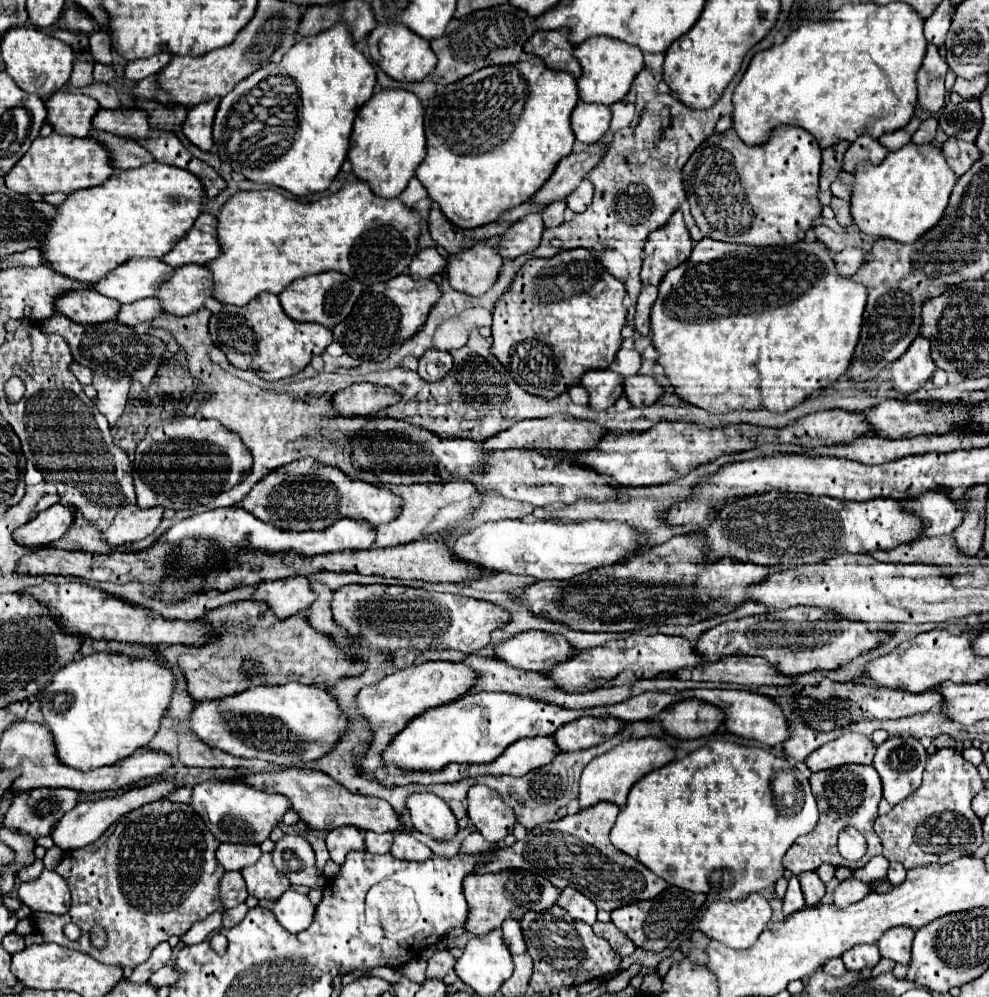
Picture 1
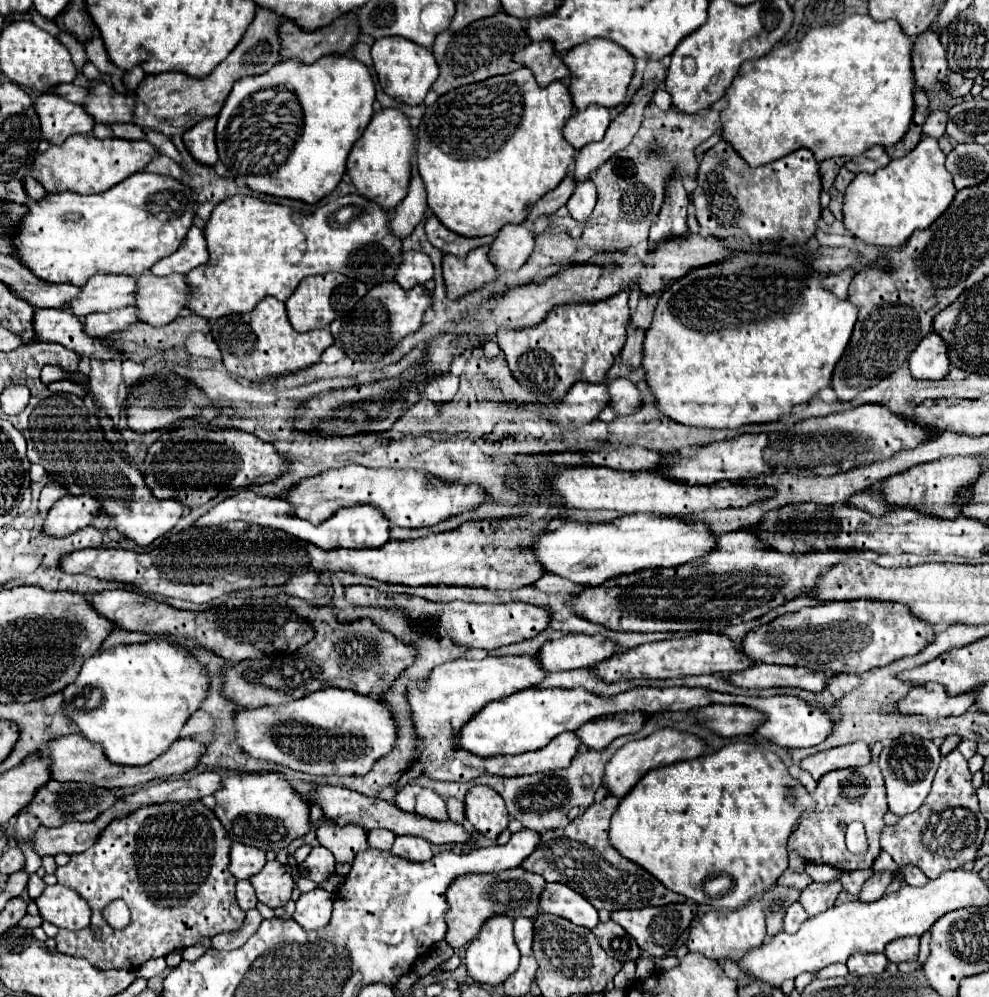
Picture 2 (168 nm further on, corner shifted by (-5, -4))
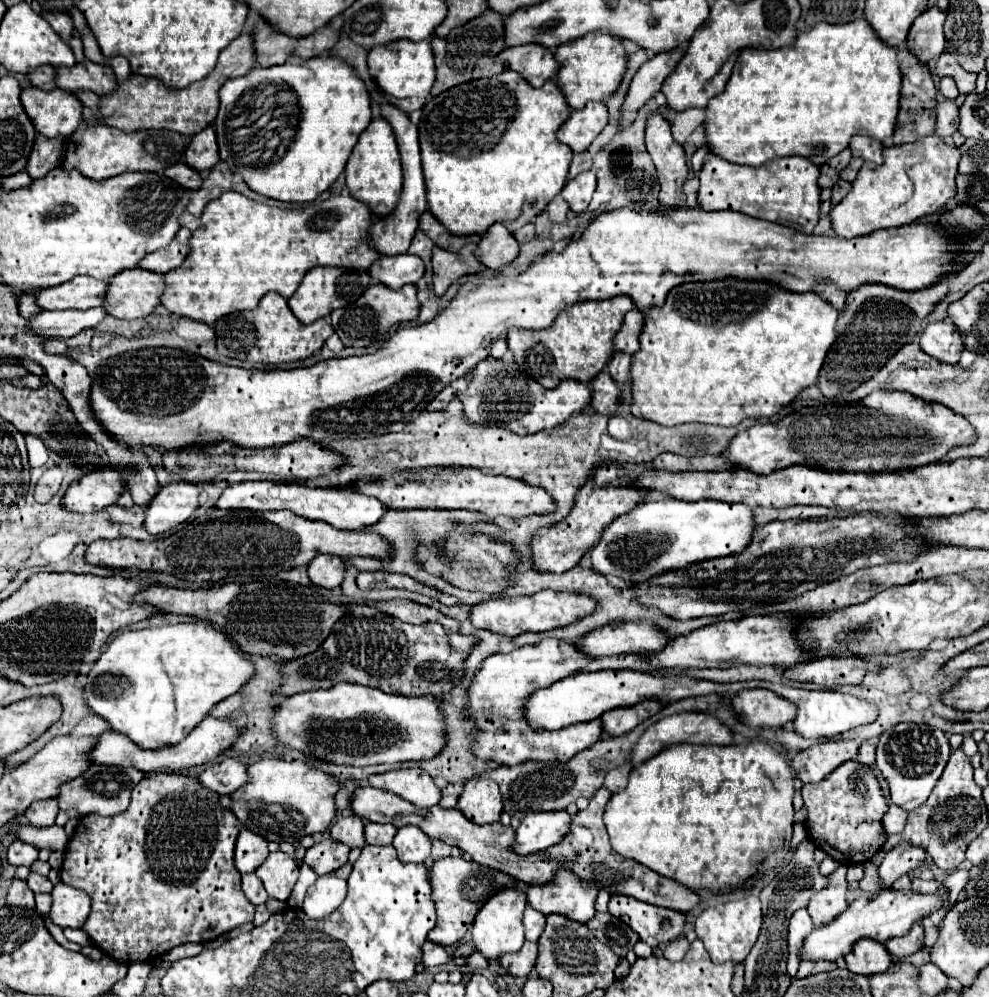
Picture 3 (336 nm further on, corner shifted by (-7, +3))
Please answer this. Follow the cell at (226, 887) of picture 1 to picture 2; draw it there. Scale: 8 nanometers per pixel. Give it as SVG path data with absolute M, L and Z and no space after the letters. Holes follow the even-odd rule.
M238 881L236 883L236 899L244 911L256 907L258 899L256 899L256 893L254 893L254 887L250 885L250 881Z

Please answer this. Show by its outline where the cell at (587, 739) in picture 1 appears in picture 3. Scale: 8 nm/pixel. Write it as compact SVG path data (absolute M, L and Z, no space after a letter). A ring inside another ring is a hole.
M640 702L640 704L628 706L628 708L608 710L600 718L604 734L608 734L608 736L622 736L622 734L630 732L640 722L644 722L644 710L646 710L646 718L650 718L652 714L658 712L658 704L656 702Z

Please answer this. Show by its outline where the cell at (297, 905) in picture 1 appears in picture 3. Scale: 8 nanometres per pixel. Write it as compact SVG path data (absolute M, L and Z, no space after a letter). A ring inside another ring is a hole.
M334 874L320 876L306 892L304 914L308 918L328 918L346 898L346 880L336 878Z

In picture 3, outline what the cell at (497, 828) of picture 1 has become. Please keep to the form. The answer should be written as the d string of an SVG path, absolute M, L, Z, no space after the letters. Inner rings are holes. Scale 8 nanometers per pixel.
M472 778L466 782L464 792L458 798L458 808L470 822L494 824L500 822L502 812L500 786L488 778Z

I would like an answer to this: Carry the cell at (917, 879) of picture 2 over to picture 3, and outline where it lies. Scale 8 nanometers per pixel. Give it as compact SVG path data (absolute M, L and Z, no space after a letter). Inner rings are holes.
M914 878L912 880L912 888L918 892L936 892L940 888L940 882L936 880L922 880L922 878Z

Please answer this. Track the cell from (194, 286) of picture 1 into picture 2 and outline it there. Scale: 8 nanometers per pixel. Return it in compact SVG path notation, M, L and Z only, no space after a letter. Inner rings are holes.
M150 271L136 281L136 311L138 319L148 325L166 325L174 321L186 305L190 289L184 275L156 277Z

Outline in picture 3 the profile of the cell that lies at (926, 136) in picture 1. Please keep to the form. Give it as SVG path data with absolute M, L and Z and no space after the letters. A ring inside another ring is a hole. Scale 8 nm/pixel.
M944 100L936 106L936 134L946 138L958 130L958 106L952 100Z

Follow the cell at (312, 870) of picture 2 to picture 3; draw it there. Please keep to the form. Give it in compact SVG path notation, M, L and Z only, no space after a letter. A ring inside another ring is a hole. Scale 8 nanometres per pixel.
M322 840L306 850L304 864L308 864L318 876L324 876L324 874L334 872L342 864L346 864L348 852L350 852L350 848L342 842Z

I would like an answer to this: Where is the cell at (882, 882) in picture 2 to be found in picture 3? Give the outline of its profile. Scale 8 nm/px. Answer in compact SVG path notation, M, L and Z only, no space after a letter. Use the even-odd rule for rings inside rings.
M902 842L898 848L892 848L890 852L886 852L882 864L878 866L878 878L882 888L890 888L896 878L922 866L924 860L926 852L918 846L910 846L908 842Z

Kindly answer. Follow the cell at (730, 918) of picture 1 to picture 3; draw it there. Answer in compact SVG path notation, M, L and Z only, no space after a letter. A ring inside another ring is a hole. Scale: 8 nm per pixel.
M746 896L742 900L732 900L724 902L718 906L706 908L698 918L696 918L696 934L704 942L712 962L722 964L722 962L744 962L748 952L752 950L758 934L762 928L762 904L758 896Z

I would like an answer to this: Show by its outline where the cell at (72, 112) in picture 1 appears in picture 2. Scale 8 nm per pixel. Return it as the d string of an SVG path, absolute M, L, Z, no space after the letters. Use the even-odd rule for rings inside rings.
M42 93L32 103L40 119L42 135L52 145L60 145L76 133L92 133L94 119L82 105L70 103L54 93Z

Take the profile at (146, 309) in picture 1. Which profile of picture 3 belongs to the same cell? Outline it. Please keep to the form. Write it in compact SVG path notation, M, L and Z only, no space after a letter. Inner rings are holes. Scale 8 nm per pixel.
M98 306L92 310L62 310L62 312L48 312L30 318L28 326L48 338L70 338L74 334L80 334L82 330L94 328L102 318L106 316L106 308Z

